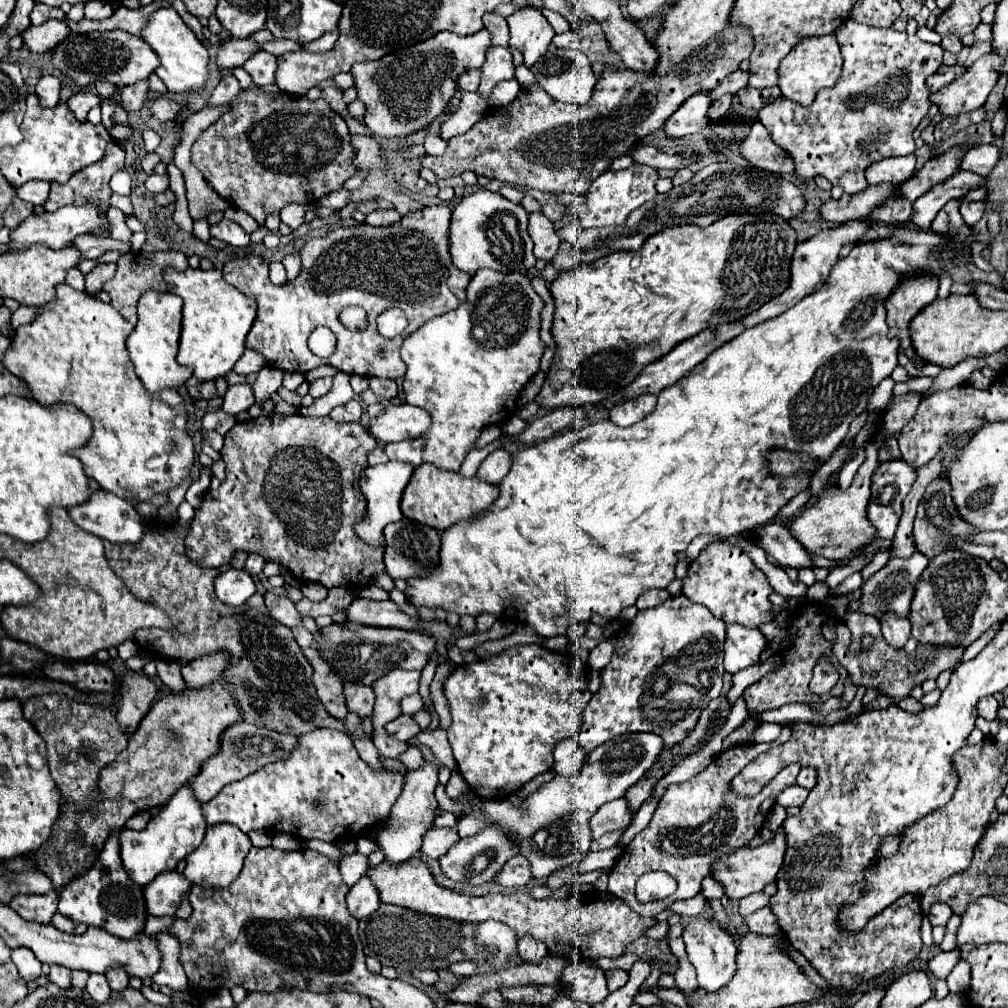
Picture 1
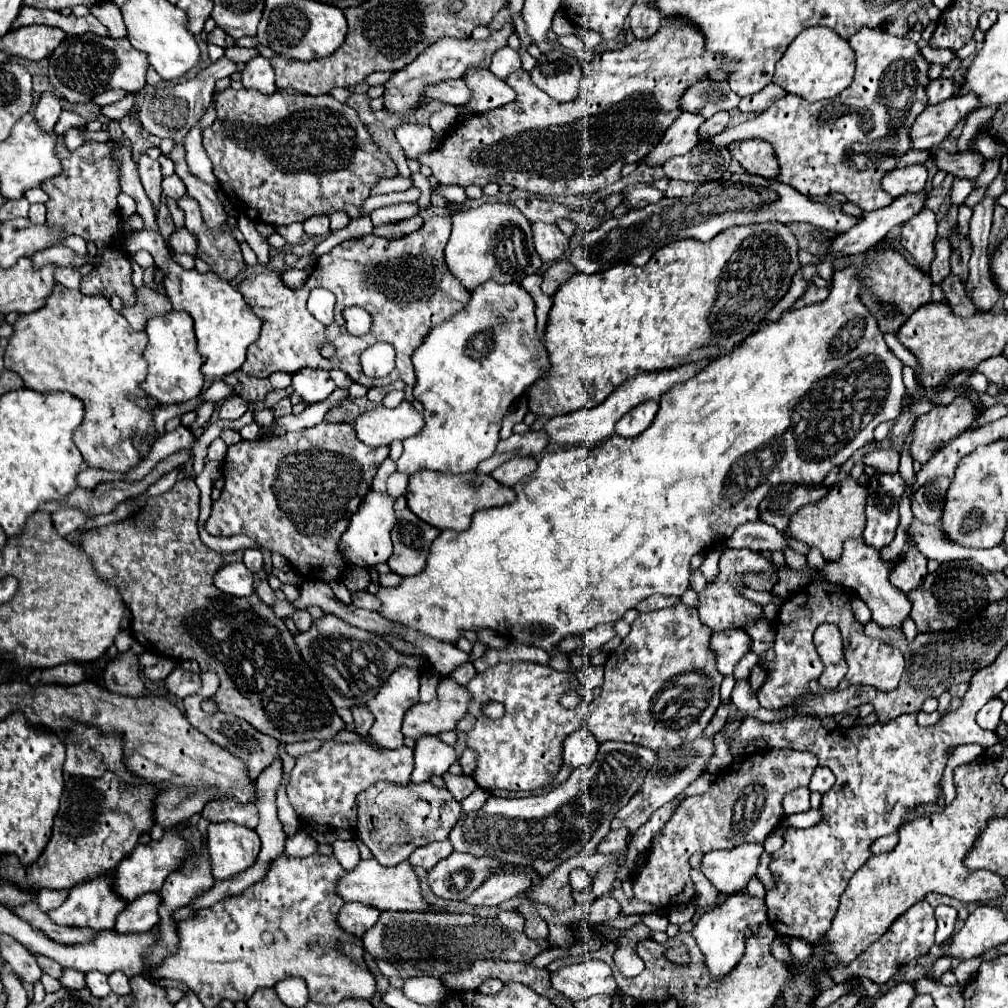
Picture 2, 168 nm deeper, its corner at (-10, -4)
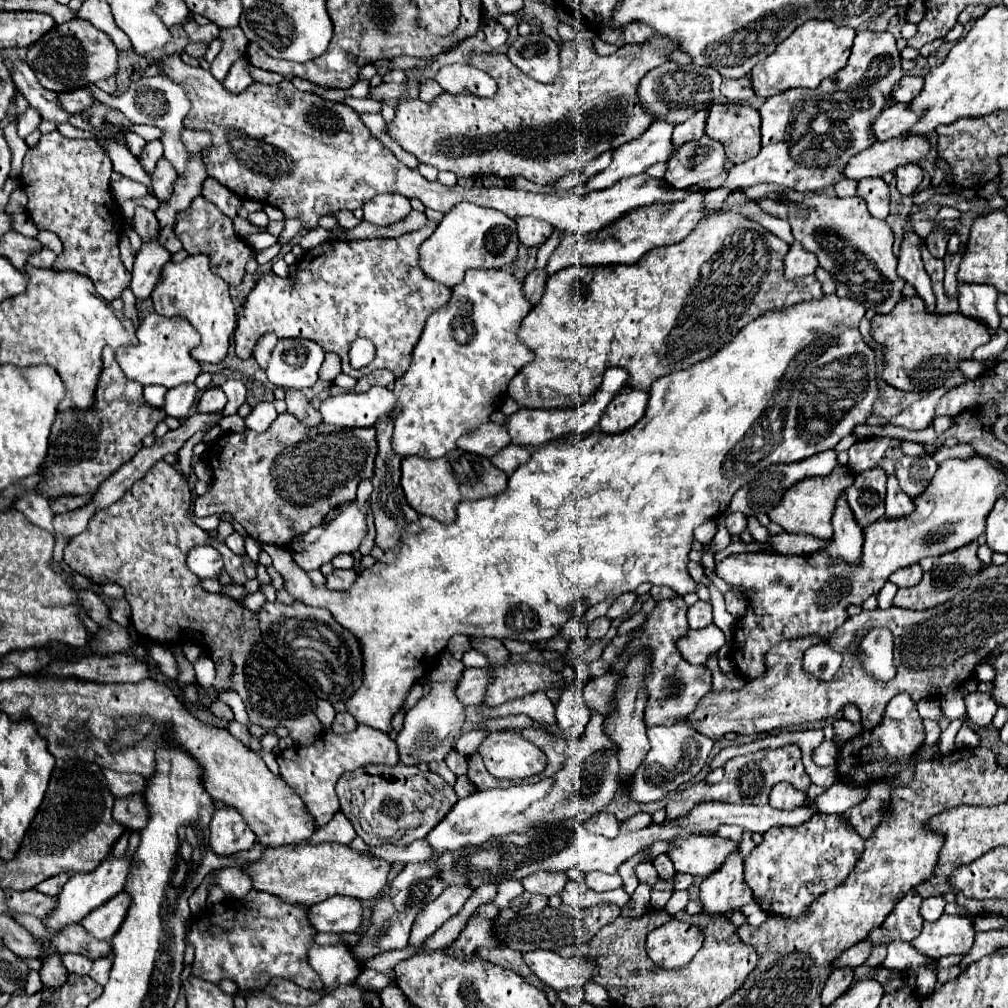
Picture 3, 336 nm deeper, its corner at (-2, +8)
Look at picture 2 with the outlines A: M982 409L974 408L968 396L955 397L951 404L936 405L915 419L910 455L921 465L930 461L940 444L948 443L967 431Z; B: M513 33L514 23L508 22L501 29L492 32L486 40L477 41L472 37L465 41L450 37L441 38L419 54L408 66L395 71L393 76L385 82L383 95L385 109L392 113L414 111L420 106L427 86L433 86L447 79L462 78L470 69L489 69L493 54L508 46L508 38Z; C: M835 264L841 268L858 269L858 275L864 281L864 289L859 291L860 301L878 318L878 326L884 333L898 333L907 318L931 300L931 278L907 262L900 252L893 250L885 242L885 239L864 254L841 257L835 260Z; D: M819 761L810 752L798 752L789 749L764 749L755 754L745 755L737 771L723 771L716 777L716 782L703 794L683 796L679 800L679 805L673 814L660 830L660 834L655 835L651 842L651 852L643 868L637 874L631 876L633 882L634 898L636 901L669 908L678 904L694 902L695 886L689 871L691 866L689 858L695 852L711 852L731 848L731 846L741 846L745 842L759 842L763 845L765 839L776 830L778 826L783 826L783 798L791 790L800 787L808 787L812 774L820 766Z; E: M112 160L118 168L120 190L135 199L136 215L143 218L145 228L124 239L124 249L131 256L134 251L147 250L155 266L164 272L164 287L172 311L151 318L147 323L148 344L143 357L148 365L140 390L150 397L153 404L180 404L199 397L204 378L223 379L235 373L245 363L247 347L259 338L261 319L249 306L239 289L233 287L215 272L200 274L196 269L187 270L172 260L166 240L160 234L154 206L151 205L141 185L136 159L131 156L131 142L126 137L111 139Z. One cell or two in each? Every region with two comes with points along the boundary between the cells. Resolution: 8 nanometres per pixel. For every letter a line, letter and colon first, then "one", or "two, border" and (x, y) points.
A: one
B: one
C: one
D: one
E: two, border (172, 311), (185, 311), (193, 320), (196, 347), (203, 357), (200, 372), (205, 377)

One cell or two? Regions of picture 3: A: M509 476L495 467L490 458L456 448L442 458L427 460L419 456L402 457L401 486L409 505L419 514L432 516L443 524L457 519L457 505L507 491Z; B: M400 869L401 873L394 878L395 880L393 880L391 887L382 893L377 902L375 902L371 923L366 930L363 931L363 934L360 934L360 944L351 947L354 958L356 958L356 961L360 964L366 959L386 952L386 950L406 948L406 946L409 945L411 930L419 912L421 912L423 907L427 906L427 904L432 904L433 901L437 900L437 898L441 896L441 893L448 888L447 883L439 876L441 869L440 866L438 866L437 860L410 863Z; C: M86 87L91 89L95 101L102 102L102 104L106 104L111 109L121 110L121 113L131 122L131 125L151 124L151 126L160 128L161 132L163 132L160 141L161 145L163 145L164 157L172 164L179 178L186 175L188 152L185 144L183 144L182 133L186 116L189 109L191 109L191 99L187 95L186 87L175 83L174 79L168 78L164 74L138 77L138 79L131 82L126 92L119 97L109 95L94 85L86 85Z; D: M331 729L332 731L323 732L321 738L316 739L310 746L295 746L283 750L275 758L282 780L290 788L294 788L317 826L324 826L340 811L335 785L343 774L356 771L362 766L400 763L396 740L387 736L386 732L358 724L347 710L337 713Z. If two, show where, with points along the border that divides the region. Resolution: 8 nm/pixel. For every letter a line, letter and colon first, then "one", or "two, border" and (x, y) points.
A: one
B: one
C: one
D: two, border (358, 724), (350, 731), (344, 733), (331, 731)

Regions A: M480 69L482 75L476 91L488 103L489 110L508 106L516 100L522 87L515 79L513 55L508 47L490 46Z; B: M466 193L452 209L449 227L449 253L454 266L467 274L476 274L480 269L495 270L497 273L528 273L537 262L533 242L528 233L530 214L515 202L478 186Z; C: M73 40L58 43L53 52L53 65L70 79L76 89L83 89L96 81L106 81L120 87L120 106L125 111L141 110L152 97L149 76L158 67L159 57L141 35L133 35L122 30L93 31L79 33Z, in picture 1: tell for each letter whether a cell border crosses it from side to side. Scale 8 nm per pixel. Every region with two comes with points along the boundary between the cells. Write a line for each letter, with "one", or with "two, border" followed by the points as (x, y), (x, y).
A: two, border (514, 79), (500, 81), (492, 89), (487, 102)
B: one
C: two, border (147, 79), (141, 79), (120, 87)

